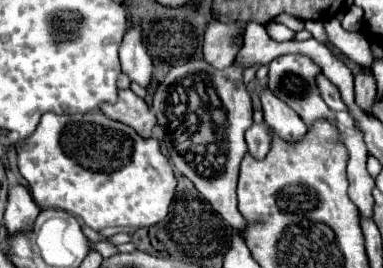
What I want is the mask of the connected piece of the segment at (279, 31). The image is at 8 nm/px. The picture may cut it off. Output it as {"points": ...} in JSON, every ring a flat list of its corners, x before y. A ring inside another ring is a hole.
{"points":[[269,22,265,28,267,28,269,38,275,38,277,42,285,42,285,40,291,40,291,38,293,38,293,30,289,30,289,28,283,26,283,24]]}

